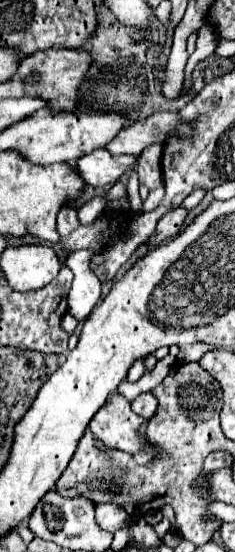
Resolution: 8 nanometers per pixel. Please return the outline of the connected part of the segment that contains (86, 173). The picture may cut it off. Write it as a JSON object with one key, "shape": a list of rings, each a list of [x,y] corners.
{"shape":[[[98,149],[78,159],[78,171],[88,185],[106,189],[132,171],[138,157],[140,155],[112,155],[106,149]]]}

